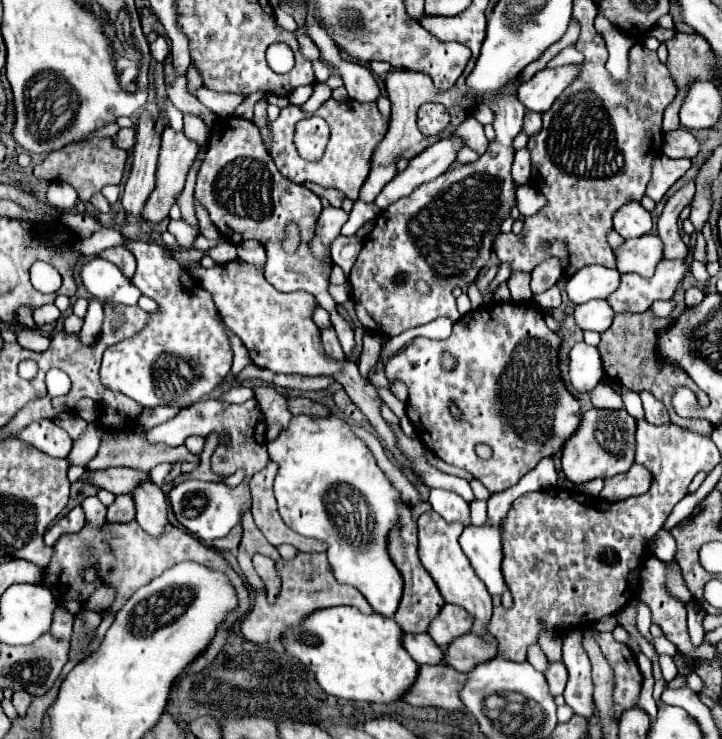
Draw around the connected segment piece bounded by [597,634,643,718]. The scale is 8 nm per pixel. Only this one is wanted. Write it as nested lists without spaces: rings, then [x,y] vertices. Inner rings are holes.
[[[599,634],[597,642],[613,668],[613,676],[615,676],[613,716],[619,718],[623,710],[637,704],[643,676],[637,666],[637,656],[627,648],[627,644],[615,642],[611,634]]]

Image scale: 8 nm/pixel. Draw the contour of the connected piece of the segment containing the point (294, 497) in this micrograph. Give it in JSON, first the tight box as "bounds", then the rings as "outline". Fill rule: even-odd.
{"bounds":[267,414,403,618],"outline":[[[335,414],[321,420],[313,420],[309,416],[293,416],[291,424],[267,446],[269,446],[269,458],[279,464],[279,472],[275,478],[275,498],[277,498],[279,514],[283,522],[301,536],[325,540],[329,544],[327,556],[335,572],[335,578],[339,582],[355,586],[367,598],[375,614],[391,618],[399,606],[401,590],[403,590],[403,580],[399,576],[399,570],[391,564],[387,556],[387,532],[397,524],[395,502],[399,498],[399,492],[381,472],[369,448],[349,430],[347,422],[343,422]],[[329,498],[349,498],[351,504],[355,506],[355,510],[351,514],[347,512],[345,516],[347,528],[343,528],[343,532],[333,518],[335,514],[331,512],[333,504],[329,502]]]}

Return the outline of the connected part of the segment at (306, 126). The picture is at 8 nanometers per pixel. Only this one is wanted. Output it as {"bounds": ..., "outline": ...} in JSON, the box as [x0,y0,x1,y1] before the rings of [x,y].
{"bounds":[297,116,329,160],"outline":[[[311,116],[299,122],[297,128],[297,148],[305,160],[319,160],[323,156],[323,148],[329,140],[329,128],[323,118]]]}

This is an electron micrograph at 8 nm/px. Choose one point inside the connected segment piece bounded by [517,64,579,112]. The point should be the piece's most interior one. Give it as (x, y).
(538, 94)

